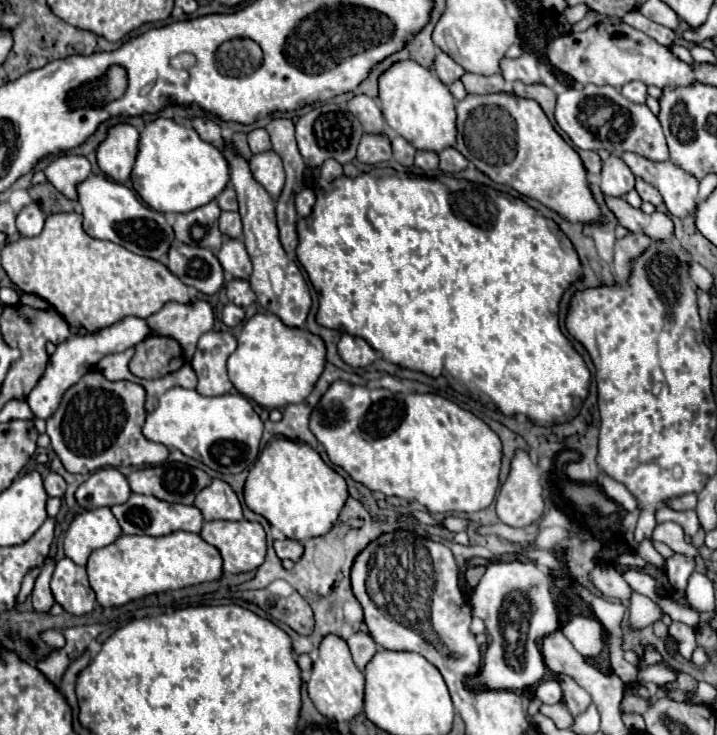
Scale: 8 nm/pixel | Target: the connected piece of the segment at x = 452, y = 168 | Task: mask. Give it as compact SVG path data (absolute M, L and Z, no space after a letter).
M454 147L444 149L444 153L440 153L440 171L444 173L460 173L462 169L466 169L466 165L468 165L468 159Z

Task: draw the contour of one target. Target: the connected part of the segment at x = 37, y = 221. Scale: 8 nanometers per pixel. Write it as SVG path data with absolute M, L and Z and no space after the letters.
M32 201L16 217L16 227L24 237L36 237L44 227L44 219L46 219L46 215L42 213L40 205L36 201Z

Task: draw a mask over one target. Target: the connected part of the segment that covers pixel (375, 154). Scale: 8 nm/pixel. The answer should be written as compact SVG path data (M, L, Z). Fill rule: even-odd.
M364 135L360 145L358 145L358 157L356 159L360 163L366 163L366 165L390 161L392 149L390 149L388 137L384 137L384 135Z

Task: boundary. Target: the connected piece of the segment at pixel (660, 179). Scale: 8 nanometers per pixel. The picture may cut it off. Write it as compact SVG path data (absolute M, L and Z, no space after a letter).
M622 153L620 159L636 177L642 177L662 193L664 203L672 215L694 215L698 203L698 181L694 177L688 177L688 173L672 165L672 161L654 163L636 153Z

